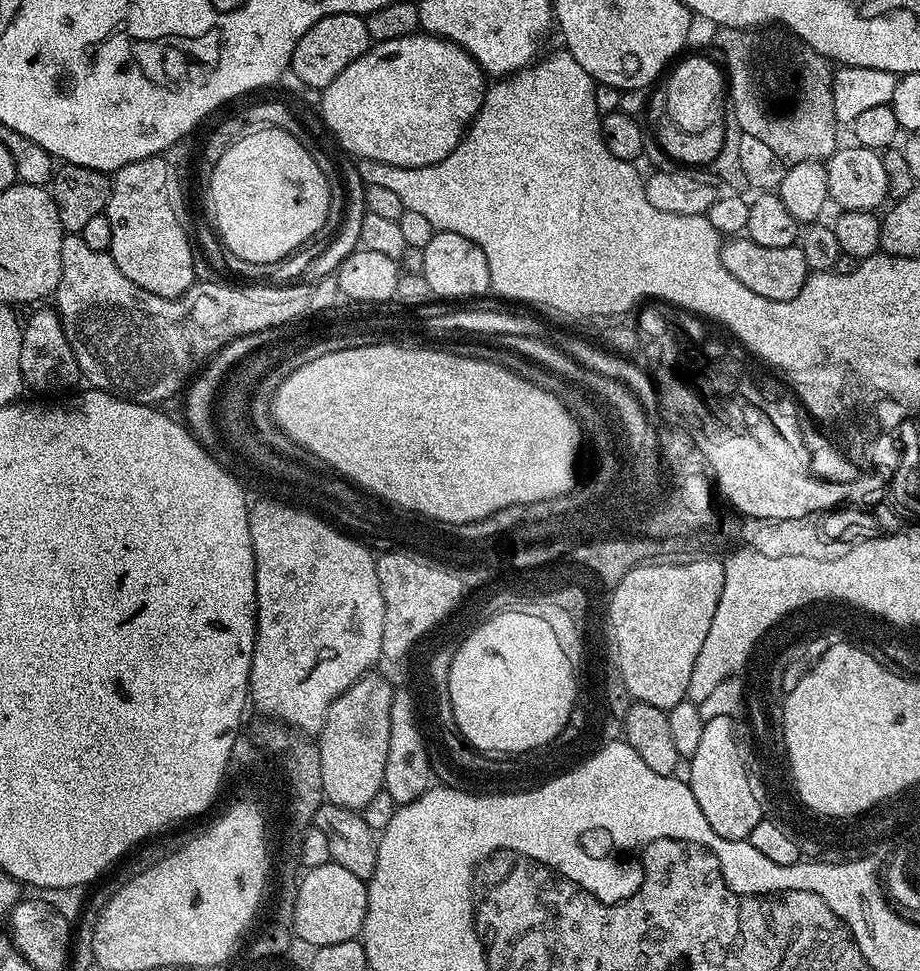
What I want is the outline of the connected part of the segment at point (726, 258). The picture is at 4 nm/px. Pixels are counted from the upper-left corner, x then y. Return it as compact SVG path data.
M741 234L725 239L720 245L720 261L746 286L746 290L754 290L762 298L770 298L774 302L790 302L790 298L798 298L802 286L806 286L809 278L806 266L806 254L802 254L799 243L790 246L758 246L758 242Z

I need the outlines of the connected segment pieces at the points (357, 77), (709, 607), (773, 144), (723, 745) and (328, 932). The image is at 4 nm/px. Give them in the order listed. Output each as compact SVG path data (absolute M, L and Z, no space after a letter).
M413 34L403 36L402 38L390 38L390 42L382 42L381 44L373 43L368 52L362 54L362 58L350 62L350 66L346 66L346 70L342 70L342 74L338 74L338 78L334 78L334 82L330 82L330 86L326 86L319 93L320 116L324 119L325 126L332 131L333 138L336 139L346 151L353 152L353 157L361 160L386 162L390 166L421 168L422 166L430 166L431 164L442 162L442 158L446 158L460 145L465 132L468 130L468 125L471 124L472 121L475 120L476 115L480 113L485 91L486 73L478 66L478 62L474 62L474 58L469 52L462 50L457 44L451 44L449 40L442 39L441 36Z
M714 558L639 564L610 595L608 624L616 636L621 678L633 701L667 710L687 697L694 662L698 662L714 610L718 610L722 598L724 560L710 559Z
M776 26L720 28L717 33L716 44L724 55L722 68L726 73L726 96L730 101L730 114L738 120L743 134L751 134L753 138L766 142L766 146L770 146L770 150L774 150L774 154L778 154L785 165L807 160L827 161L838 147L838 124L832 93L832 61L824 59L818 50L814 50L814 46Z
M730 716L704 721L698 751L691 757L693 765L687 786L694 794L694 802L698 802L706 822L710 822L710 830L714 830L718 838L747 840L750 830L754 830L762 818L762 807L759 797L750 788L750 768L744 765L744 760L740 757L736 722Z
M329 862L303 873L294 904L292 930L296 938L312 942L317 948L334 946L334 942L355 940L363 933L367 909L367 883L354 878L350 870Z

